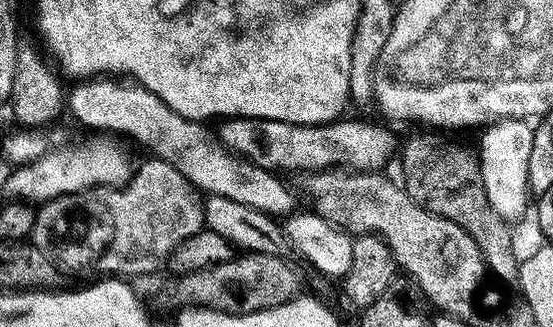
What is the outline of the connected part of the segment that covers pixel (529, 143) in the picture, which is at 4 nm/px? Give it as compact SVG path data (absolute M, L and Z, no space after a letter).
M527 119L497 121L488 124L482 133L481 143L477 147L487 199L497 215L505 222L514 223L524 215L527 201L531 199L528 190L528 171L535 134L532 122Z

